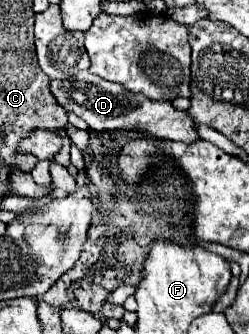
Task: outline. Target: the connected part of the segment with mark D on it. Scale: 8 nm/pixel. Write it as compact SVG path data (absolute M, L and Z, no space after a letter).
M79 71L75 77L67 81L51 81L51 93L65 111L73 111L75 115L79 115L89 125L89 129L97 133L145 131L159 139L183 143L193 143L201 139L197 133L197 121L193 121L193 117L187 111L175 109L169 101L151 101L139 93L131 93L123 89L123 85L105 81L89 71Z

